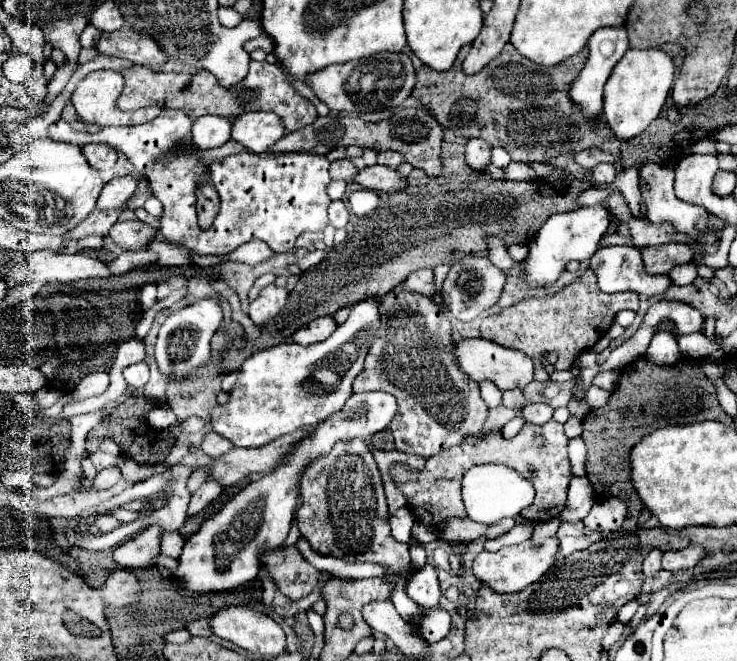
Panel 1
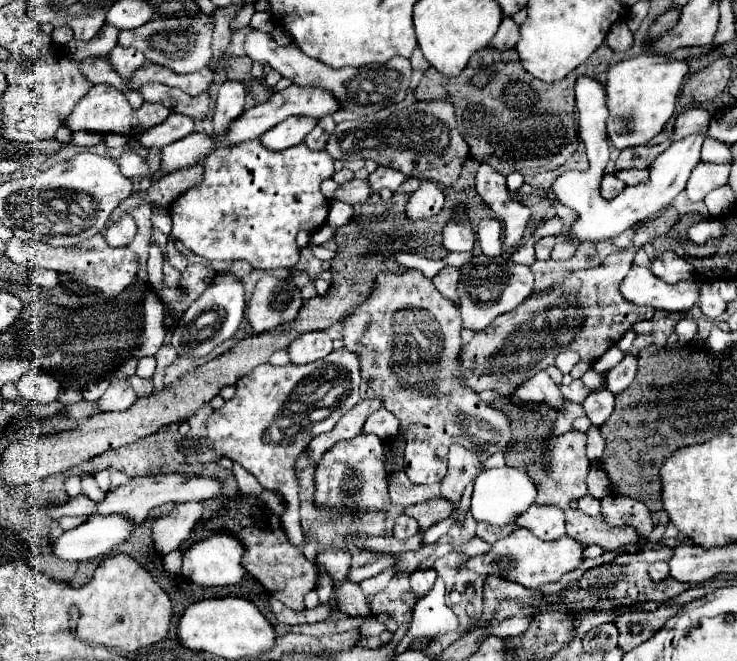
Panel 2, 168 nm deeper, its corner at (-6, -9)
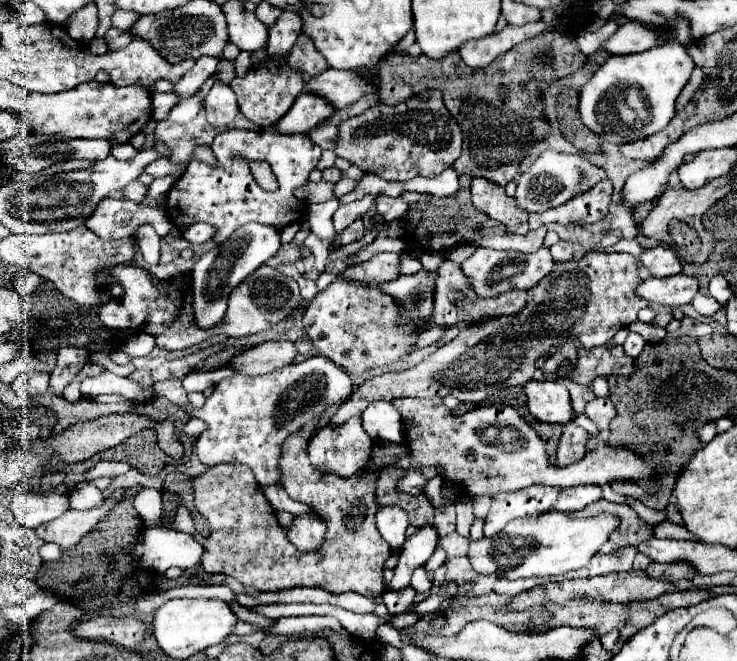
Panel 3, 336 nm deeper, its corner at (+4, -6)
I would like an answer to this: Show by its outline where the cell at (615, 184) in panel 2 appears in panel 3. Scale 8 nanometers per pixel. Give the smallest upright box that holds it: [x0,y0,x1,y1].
[529,179,613,229]

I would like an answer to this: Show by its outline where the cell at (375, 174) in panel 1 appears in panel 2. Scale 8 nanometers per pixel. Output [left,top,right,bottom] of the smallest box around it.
[335,180,373,204]

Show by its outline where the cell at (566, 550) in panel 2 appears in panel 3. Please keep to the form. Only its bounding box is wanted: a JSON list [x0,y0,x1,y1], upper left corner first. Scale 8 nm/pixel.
[469,509,617,579]

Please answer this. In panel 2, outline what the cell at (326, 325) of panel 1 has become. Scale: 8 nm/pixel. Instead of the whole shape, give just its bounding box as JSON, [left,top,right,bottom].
[287,330,333,364]

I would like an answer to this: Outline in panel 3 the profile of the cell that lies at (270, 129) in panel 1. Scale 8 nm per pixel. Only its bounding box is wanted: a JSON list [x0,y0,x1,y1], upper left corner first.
[275,91,337,133]

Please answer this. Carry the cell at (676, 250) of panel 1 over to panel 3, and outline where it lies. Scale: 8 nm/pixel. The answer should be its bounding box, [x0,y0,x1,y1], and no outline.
[639,247,683,277]

